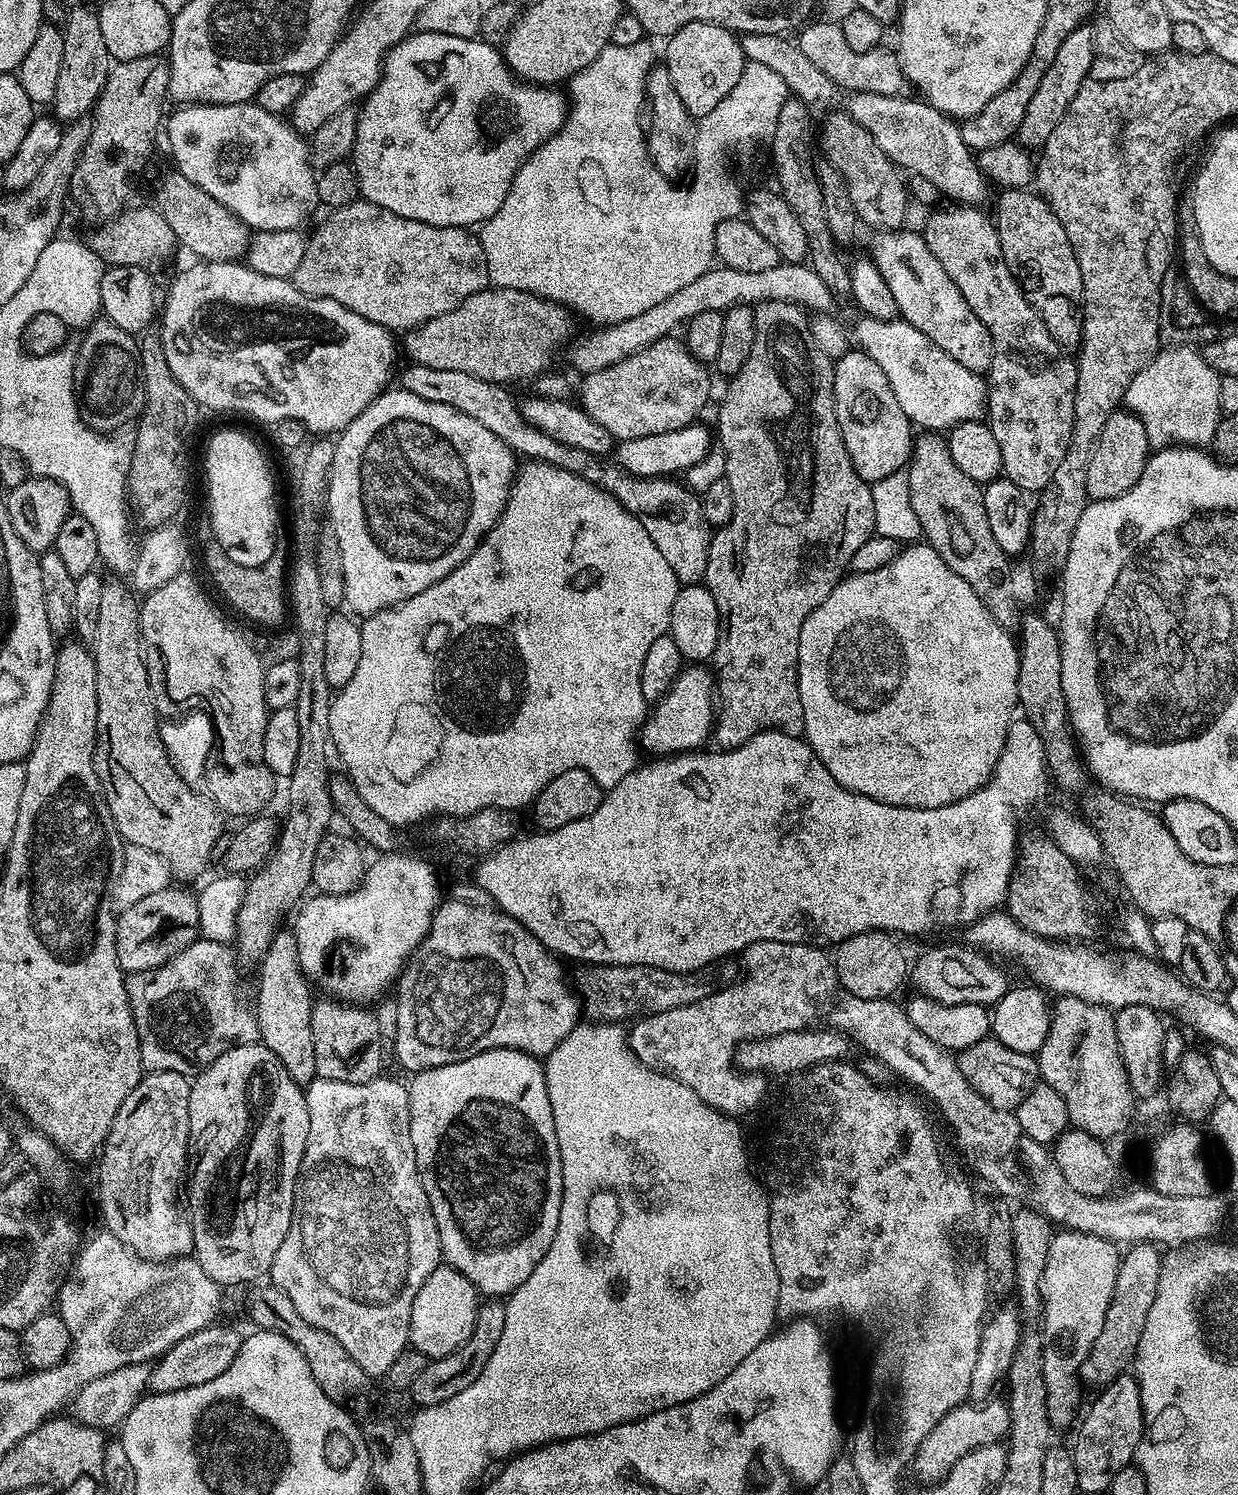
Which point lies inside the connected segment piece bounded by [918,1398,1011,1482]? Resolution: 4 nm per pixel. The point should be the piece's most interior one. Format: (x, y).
(971, 1425)

